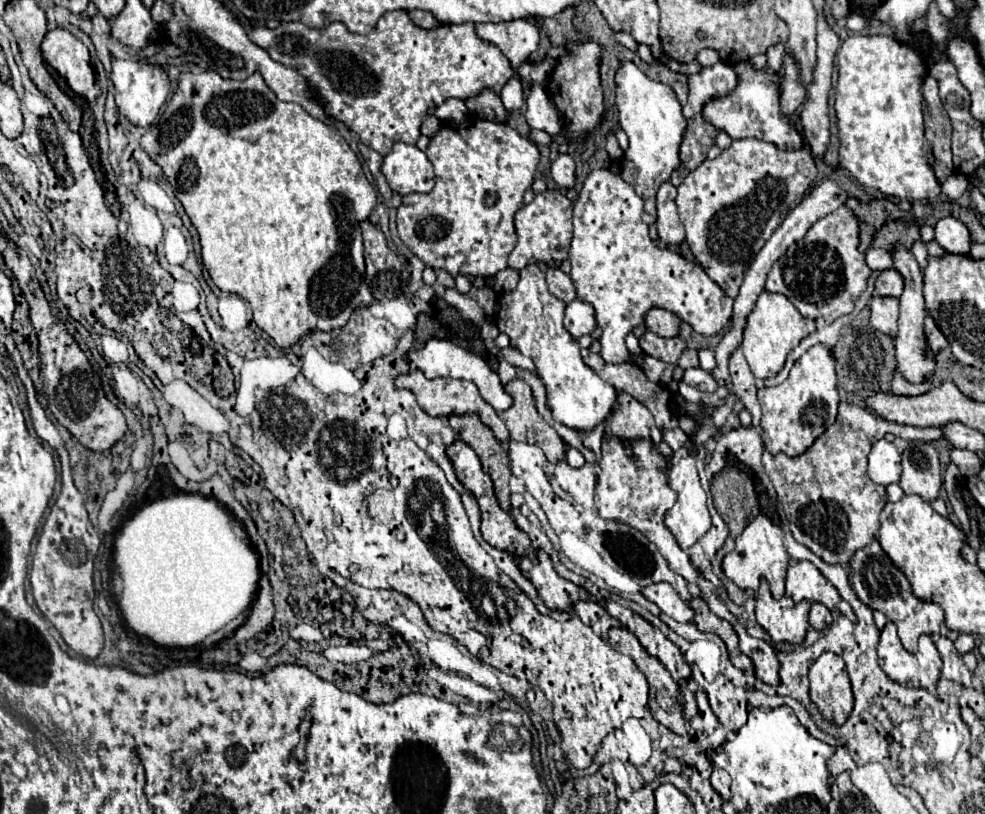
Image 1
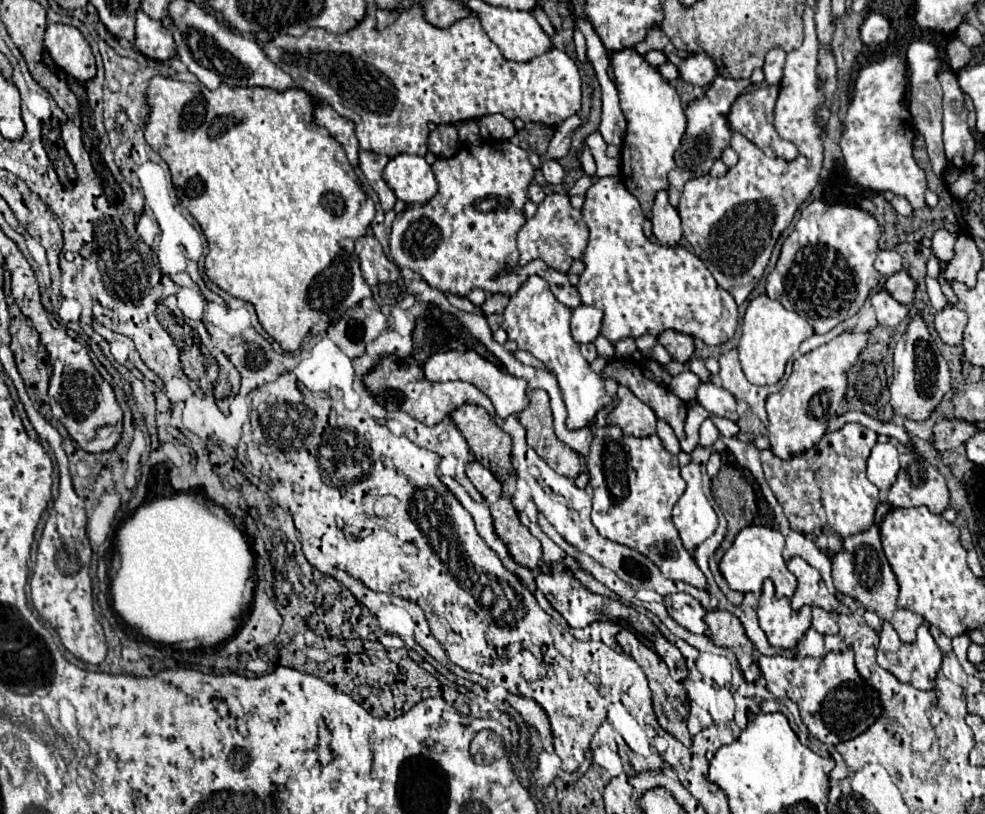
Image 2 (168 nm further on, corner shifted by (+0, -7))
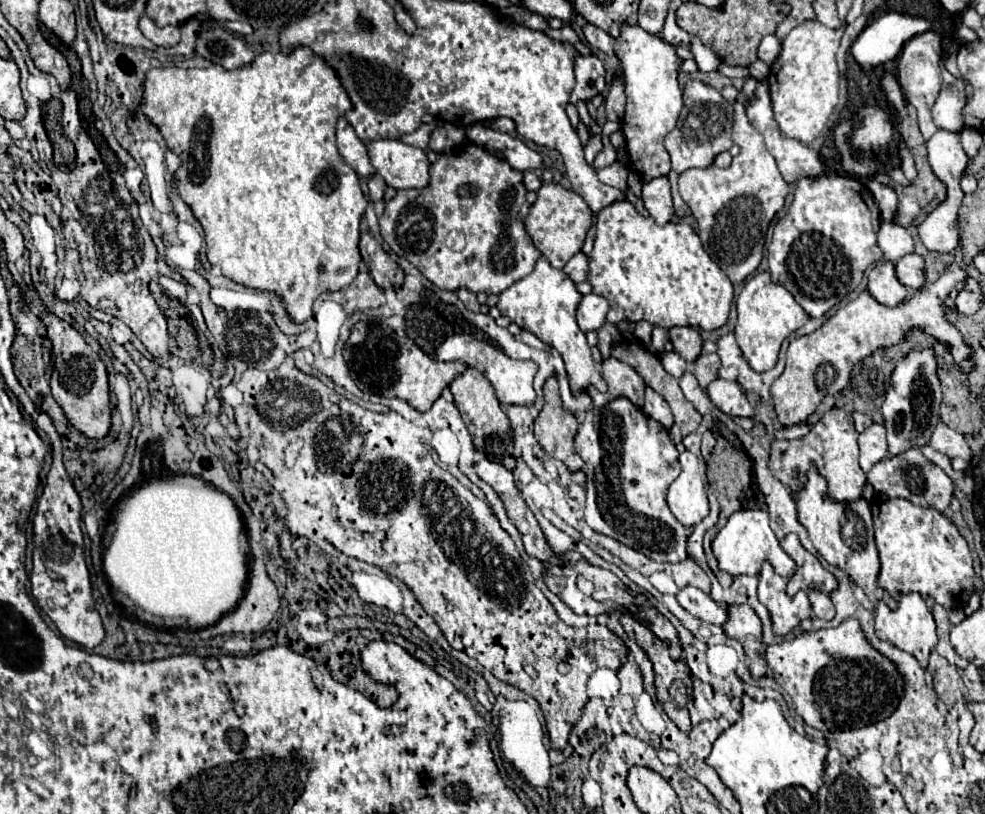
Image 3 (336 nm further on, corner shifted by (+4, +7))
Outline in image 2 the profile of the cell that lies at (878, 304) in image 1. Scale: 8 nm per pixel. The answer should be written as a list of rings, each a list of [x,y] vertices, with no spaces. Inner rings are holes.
[[[884,289],[872,297],[872,307],[876,309],[878,323],[884,327],[898,327],[908,317],[908,307],[892,299],[892,295]]]

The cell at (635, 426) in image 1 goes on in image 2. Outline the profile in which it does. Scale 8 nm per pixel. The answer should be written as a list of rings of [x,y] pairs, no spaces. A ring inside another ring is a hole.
[[[618,387],[618,405],[606,417],[608,425],[618,425],[628,437],[648,437],[656,433],[656,415],[630,389]]]

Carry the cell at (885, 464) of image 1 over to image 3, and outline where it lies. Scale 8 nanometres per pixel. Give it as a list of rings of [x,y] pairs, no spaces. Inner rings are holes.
[[[872,423],[870,427],[866,427],[858,437],[858,445],[860,445],[860,467],[868,471],[874,463],[886,457],[888,441],[886,441],[884,425]]]

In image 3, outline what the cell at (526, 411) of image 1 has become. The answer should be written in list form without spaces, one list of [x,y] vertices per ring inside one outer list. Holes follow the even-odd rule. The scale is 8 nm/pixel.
[[[554,377],[544,383],[544,399],[546,405],[534,423],[534,435],[550,457],[562,461],[570,471],[580,471],[584,461],[574,449],[578,423],[576,417],[562,407],[558,381]]]

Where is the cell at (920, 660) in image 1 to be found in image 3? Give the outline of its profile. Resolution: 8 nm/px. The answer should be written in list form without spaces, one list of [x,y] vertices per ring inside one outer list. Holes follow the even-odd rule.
[[[898,593],[898,607],[890,609],[884,601],[876,603],[876,635],[880,639],[890,641],[892,645],[900,647],[902,651],[912,653],[922,667],[928,665],[928,655],[936,647],[936,623],[932,619],[926,601],[918,593]]]

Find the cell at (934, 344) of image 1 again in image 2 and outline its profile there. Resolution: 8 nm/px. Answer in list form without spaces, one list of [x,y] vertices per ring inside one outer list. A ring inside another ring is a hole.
[[[946,307],[938,311],[934,317],[934,329],[942,339],[942,343],[946,345],[960,345],[964,325],[966,325],[966,313],[960,309]]]

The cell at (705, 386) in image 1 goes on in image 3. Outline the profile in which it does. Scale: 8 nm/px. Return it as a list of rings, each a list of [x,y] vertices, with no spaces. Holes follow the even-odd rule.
[[[724,379],[712,381],[708,387],[708,397],[718,409],[722,409],[730,417],[752,417],[754,415],[754,409],[748,403],[746,395],[732,381],[724,381]]]

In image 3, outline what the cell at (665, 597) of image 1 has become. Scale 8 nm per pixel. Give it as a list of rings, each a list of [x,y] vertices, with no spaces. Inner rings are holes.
[[[686,587],[682,589],[678,595],[678,603],[690,611],[694,617],[706,621],[706,623],[714,623],[714,625],[724,625],[728,619],[728,609],[726,605],[716,603],[710,595],[702,593],[696,587]]]

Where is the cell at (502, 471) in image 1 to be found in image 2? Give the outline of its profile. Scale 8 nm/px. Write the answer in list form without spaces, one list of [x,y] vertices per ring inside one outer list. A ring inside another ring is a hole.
[[[462,405],[460,409],[452,411],[450,417],[452,417],[454,425],[458,427],[458,431],[464,435],[464,439],[468,441],[468,445],[470,445],[470,449],[472,449],[476,461],[478,461],[480,465],[488,467],[488,469],[500,479],[500,483],[504,483],[502,495],[504,495],[504,497],[512,497],[514,487],[506,487],[506,479],[514,475],[514,467],[512,467],[512,463],[510,463],[512,439],[510,439],[510,437],[488,417],[488,413],[486,413],[482,407],[478,407],[478,405]]]

